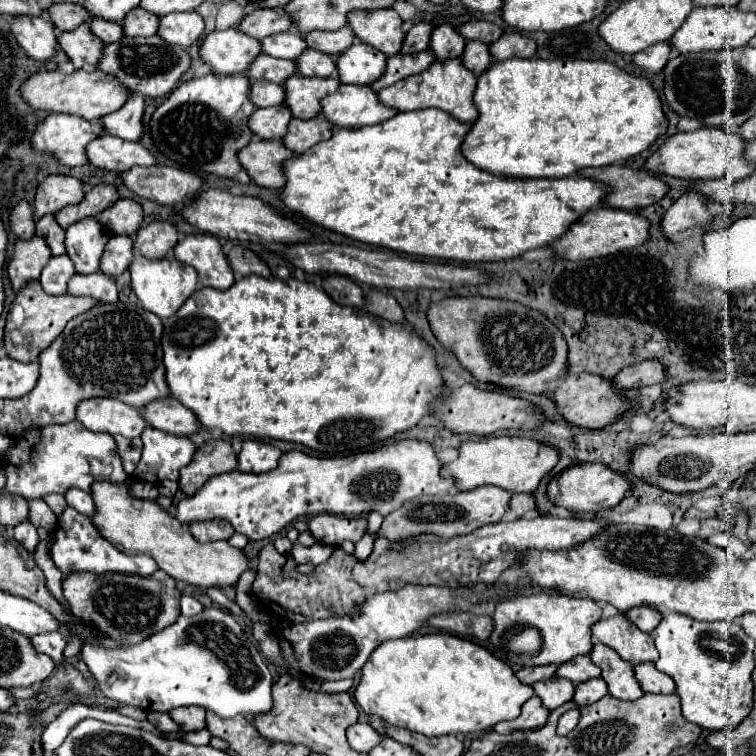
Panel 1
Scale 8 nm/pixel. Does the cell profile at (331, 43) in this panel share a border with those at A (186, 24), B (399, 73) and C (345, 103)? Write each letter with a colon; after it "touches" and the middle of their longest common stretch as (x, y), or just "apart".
A: apart
B: apart
C: apart

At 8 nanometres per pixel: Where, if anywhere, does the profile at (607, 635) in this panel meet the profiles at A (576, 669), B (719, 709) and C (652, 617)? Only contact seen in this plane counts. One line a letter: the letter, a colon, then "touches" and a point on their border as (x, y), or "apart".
A: apart
B: touches (656, 648)
C: touches (636, 625)

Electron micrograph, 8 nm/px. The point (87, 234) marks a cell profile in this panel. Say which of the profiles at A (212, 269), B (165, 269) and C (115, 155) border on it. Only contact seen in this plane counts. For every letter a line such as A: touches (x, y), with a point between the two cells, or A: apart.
A: apart
B: apart
C: apart

